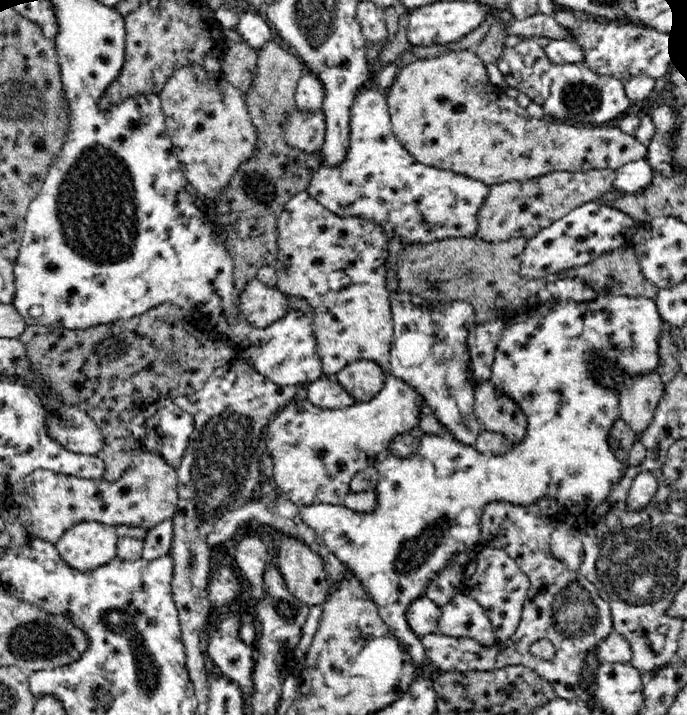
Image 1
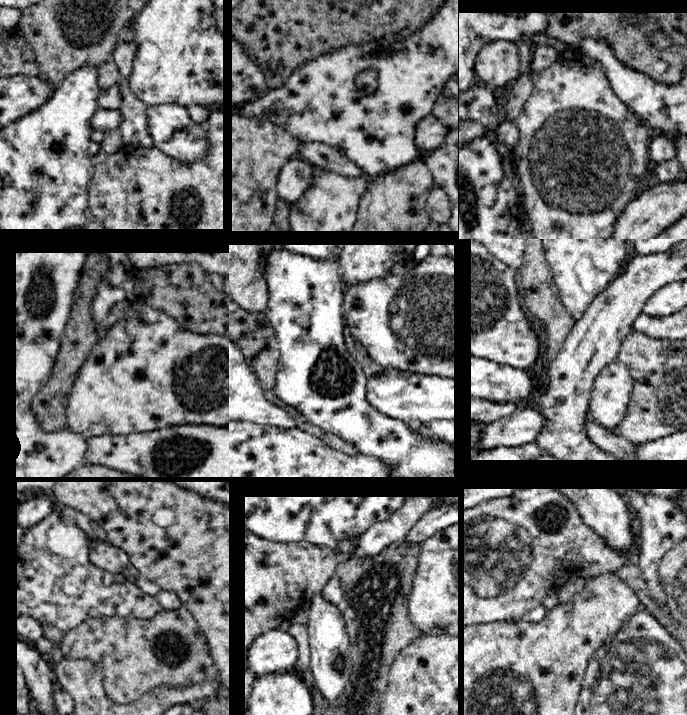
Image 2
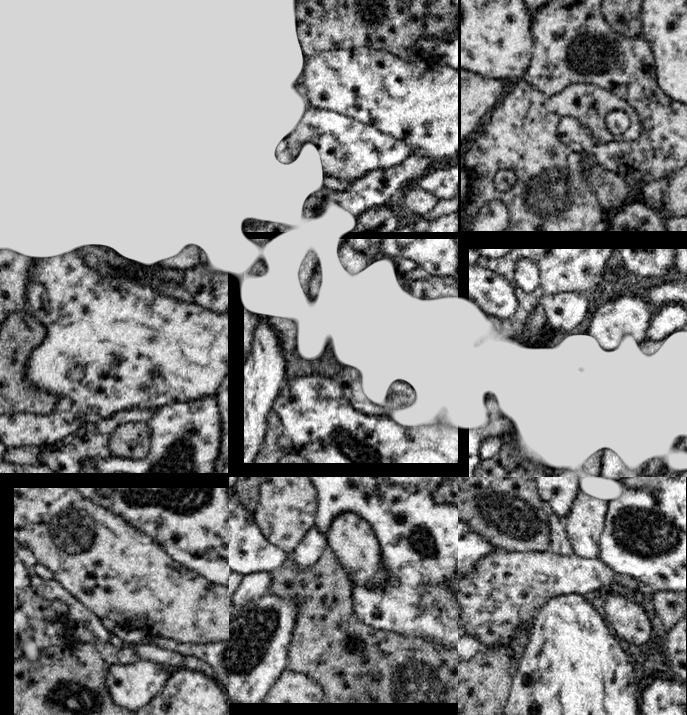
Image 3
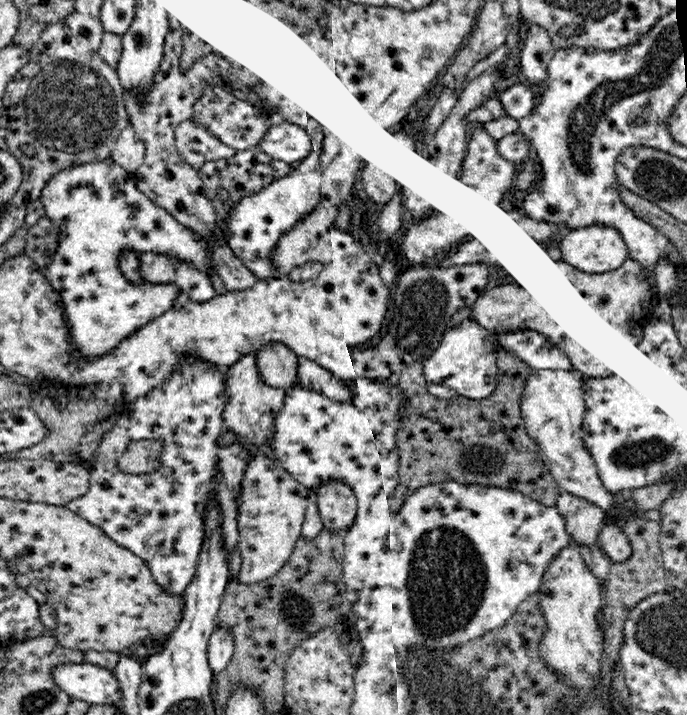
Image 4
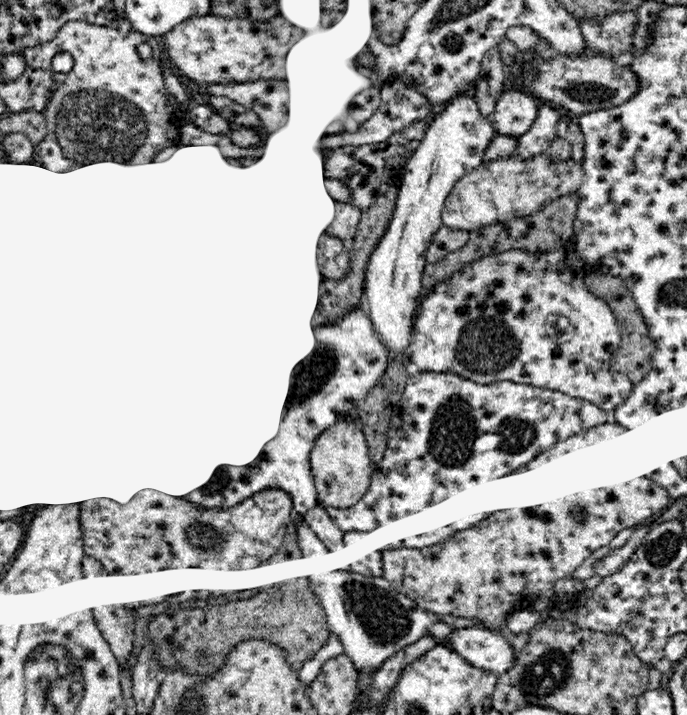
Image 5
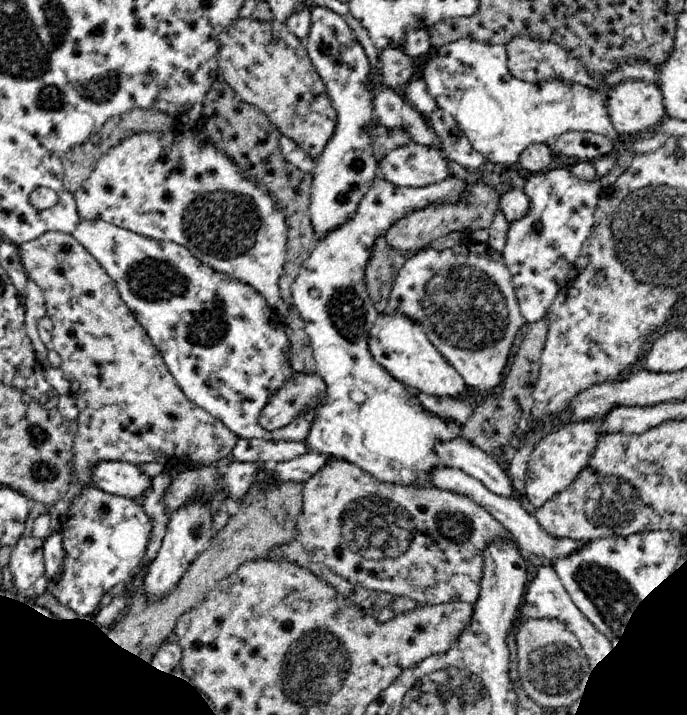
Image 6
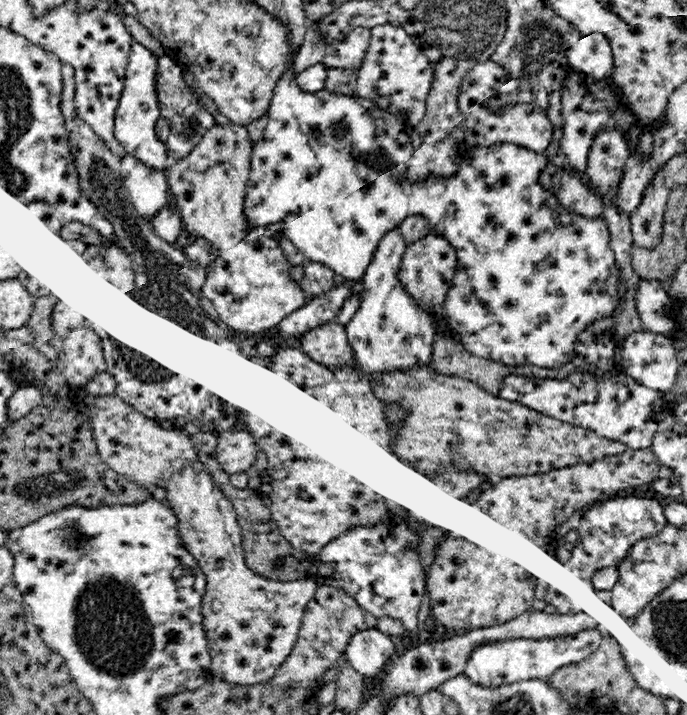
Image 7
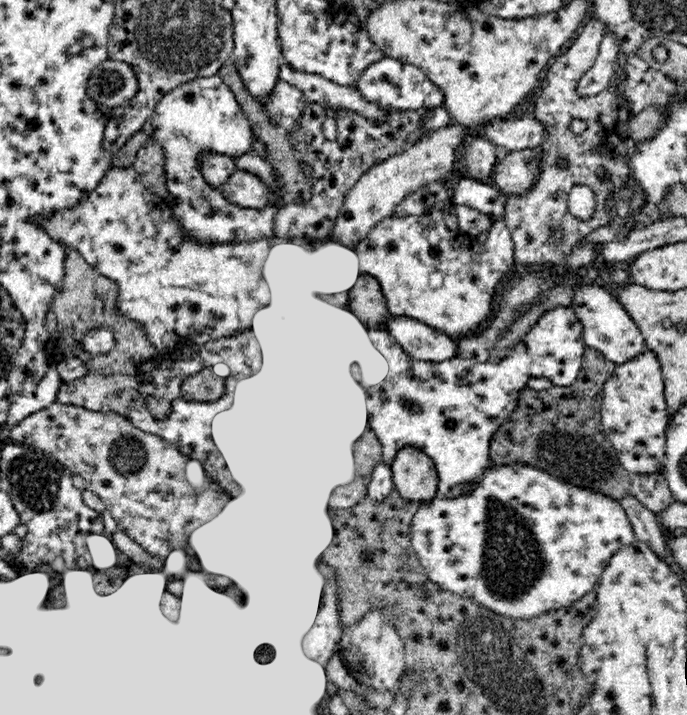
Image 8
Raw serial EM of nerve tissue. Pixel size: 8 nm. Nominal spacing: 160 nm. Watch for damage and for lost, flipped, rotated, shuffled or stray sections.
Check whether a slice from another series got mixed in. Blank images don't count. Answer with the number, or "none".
none

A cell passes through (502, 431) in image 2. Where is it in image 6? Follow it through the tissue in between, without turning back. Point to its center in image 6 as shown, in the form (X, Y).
(459, 453)

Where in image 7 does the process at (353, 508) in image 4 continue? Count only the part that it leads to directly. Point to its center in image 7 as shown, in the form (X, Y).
(234, 450)

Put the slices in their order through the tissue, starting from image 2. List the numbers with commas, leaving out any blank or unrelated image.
2, 6, 5, 3, 8, 4, 1, 7

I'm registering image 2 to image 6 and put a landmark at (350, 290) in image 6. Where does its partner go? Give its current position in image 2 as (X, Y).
(334, 360)

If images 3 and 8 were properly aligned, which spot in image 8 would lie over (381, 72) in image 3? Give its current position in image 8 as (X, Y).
(437, 19)

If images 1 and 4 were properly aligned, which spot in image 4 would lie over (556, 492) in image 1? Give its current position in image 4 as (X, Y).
(120, 203)

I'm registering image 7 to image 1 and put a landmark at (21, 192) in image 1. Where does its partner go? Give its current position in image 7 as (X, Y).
(45, 662)

